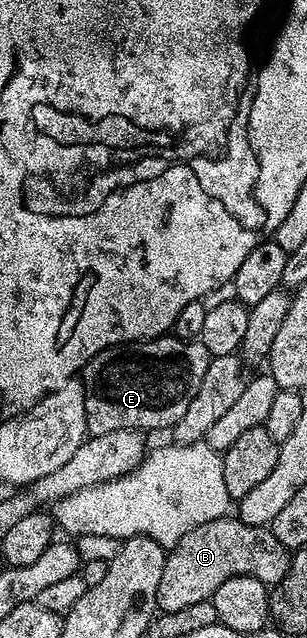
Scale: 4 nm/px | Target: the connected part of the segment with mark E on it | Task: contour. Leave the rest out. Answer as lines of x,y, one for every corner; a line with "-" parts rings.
174,335
150,337
148,341
101,351
81,370
88,434
96,437
122,429
170,430
185,415
193,395
197,395
211,359
198,339
182,341

